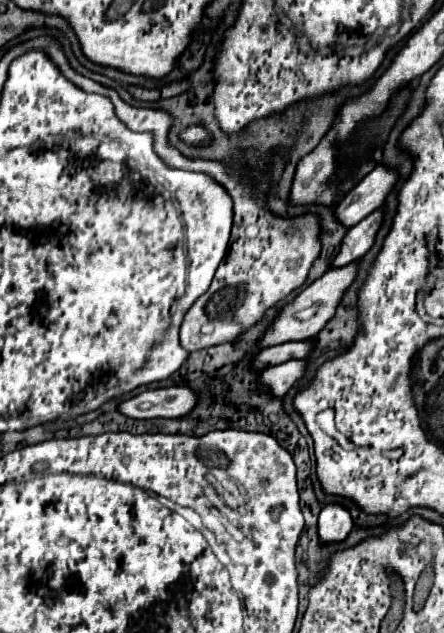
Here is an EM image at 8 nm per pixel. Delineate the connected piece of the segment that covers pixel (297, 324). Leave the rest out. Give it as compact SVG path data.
M354 260L354 262L350 262L342 268L330 268L322 278L318 278L316 282L306 286L294 302L290 302L288 306L284 306L280 310L280 314L276 316L274 324L268 328L268 332L264 334L264 340L260 340L260 344L264 344L264 348L266 348L266 346L282 344L282 342L288 342L288 340L304 340L304 338L318 336L318 332L336 314L336 308L340 306L342 296L346 294L346 290L350 288L350 284L358 276L358 268L360 268L360 260Z

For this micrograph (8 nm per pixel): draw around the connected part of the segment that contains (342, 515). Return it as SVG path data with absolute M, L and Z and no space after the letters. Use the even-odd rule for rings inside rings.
M326 504L318 518L318 534L322 542L342 542L352 530L354 520L350 510L342 504Z

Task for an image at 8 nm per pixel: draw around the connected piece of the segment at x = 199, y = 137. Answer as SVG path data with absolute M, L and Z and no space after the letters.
M190 126L180 134L188 144L202 144L204 138L208 136L208 132L202 126Z

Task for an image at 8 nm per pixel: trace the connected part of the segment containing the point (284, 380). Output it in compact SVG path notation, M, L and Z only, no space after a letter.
M290 360L280 366L270 366L264 370L262 384L270 384L272 396L284 396L292 386L296 386L306 374L306 360Z

